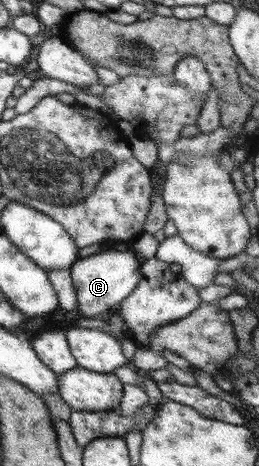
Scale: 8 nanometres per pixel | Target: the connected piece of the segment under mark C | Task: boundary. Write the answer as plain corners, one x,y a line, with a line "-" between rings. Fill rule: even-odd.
131,249
126,251
107,250
74,260
69,265
71,282
75,293
75,309
88,321
97,321
99,317
110,313
110,307
116,307
134,289
139,278
139,263

